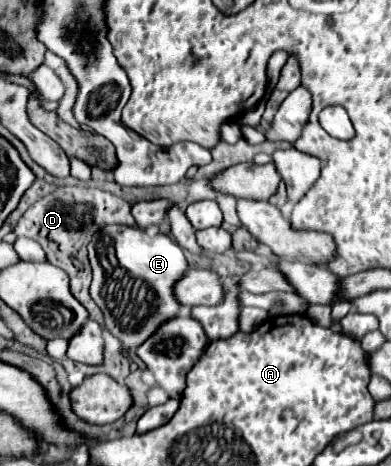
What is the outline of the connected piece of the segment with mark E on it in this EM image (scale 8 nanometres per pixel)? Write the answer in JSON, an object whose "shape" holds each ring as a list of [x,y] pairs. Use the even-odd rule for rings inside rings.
{"shape":[[[111,224],[103,226],[93,240],[89,242],[89,262],[93,268],[93,282],[91,282],[91,296],[95,304],[101,308],[105,314],[105,330],[111,332],[119,342],[123,350],[137,350],[165,320],[171,320],[179,314],[181,304],[177,304],[177,298],[173,296],[173,284],[181,280],[187,272],[187,260],[183,254],[183,248],[175,242],[169,234],[155,231],[155,227],[137,228],[137,226],[121,226],[121,224]]]}

